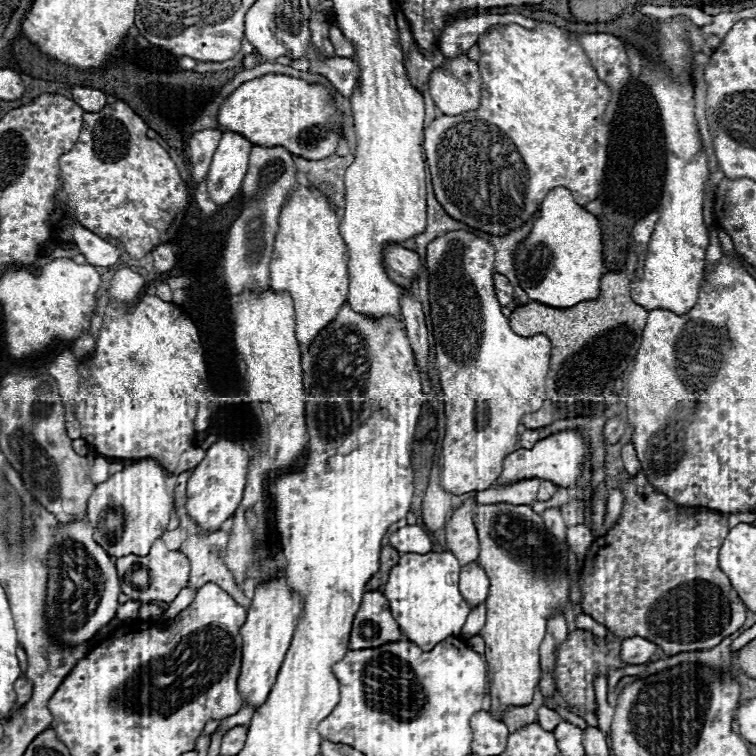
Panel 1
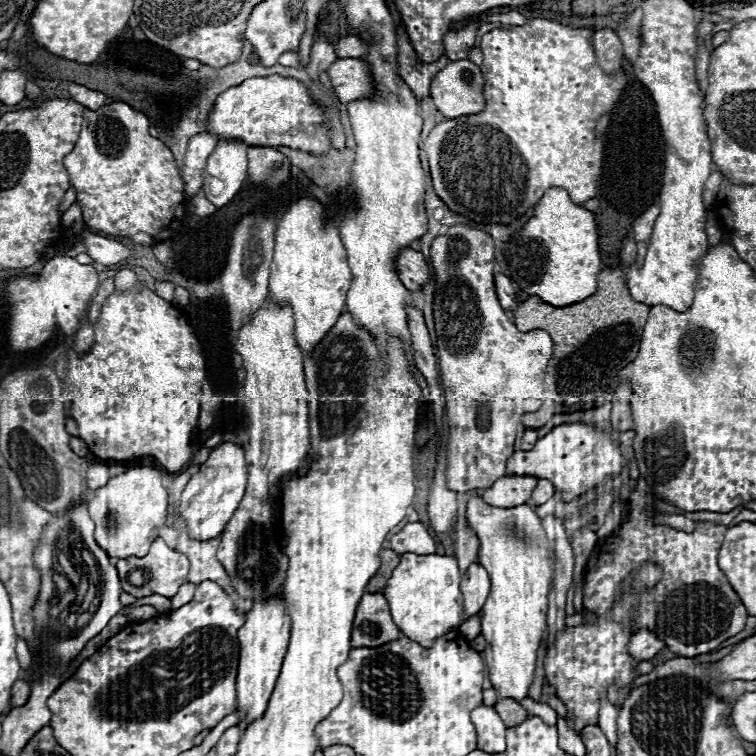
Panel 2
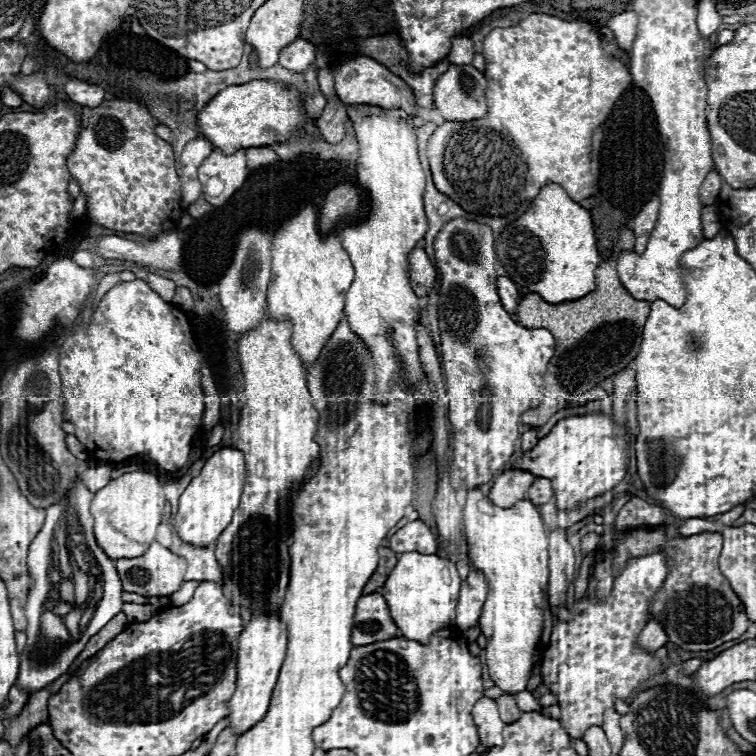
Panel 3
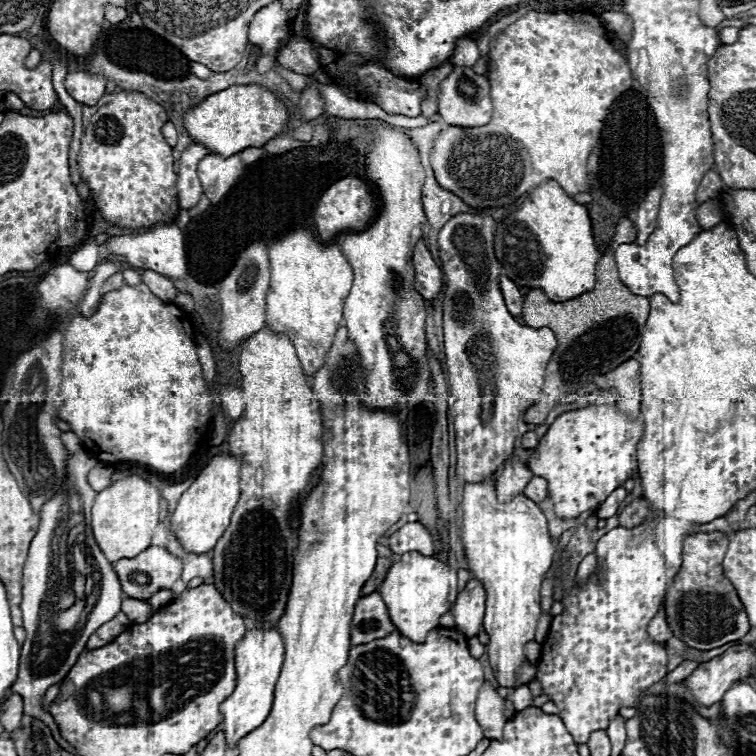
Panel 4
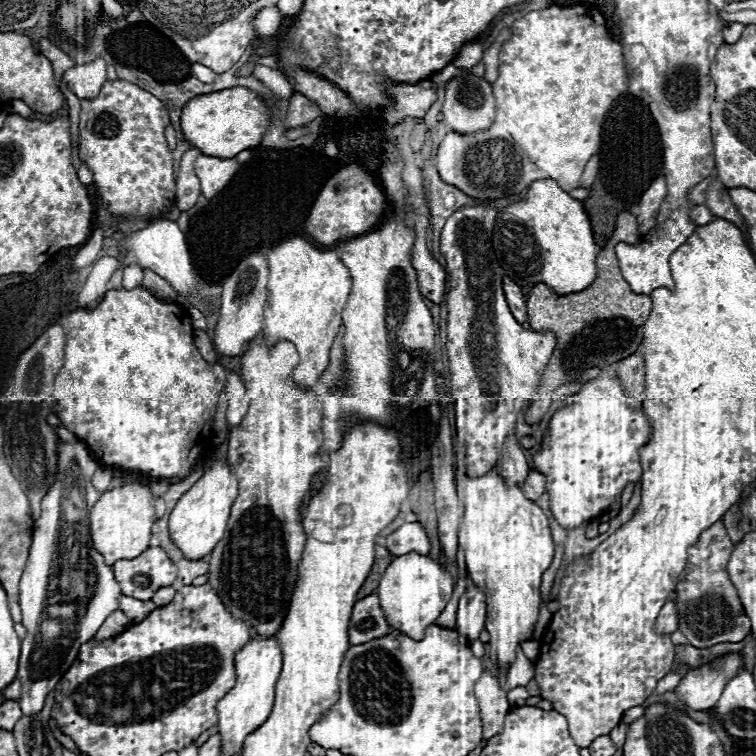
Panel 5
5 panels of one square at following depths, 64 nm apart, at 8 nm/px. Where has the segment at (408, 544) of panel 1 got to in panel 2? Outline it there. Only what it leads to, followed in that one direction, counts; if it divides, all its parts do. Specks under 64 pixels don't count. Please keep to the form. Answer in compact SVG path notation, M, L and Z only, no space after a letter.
M408 522L398 534L390 538L392 550L398 554L414 552L414 554L432 554L436 550L434 538L422 522Z

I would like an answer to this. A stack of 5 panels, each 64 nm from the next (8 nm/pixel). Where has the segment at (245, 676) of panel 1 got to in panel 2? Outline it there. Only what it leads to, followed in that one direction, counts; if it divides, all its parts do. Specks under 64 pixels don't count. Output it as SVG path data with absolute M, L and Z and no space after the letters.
M282 596L268 598L264 602L256 602L252 610L246 614L244 626L238 630L240 640L240 662L238 662L238 694L236 694L236 712L242 712L242 720L238 726L244 730L256 718L260 718L268 706L270 694L274 690L276 678L280 674L280 666L290 640L290 618L286 612L286 604Z

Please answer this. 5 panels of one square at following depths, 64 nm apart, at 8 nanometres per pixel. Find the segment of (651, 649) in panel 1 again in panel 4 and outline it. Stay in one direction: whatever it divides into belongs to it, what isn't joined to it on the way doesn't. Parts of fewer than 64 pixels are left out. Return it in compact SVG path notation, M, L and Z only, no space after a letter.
M660 610L656 618L652 618L652 622L648 624L648 636L656 642L666 642L672 636L672 630L666 618L666 610Z

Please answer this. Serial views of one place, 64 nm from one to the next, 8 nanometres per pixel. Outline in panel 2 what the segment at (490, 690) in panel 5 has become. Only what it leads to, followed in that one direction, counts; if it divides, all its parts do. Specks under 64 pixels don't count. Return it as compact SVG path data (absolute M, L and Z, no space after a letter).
M480 704L478 708L474 708L472 722L474 722L476 734L478 734L478 750L488 752L488 754L506 750L506 742L504 742L506 726L502 724L494 706Z

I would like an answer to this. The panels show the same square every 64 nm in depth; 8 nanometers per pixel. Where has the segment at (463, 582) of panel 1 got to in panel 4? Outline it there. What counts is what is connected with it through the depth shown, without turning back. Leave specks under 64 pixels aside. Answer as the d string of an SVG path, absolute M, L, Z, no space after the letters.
M470 580L466 588L458 594L458 600L454 604L454 618L456 618L456 628L466 638L472 638L480 632L484 620L484 602L486 602L486 592L478 580Z

